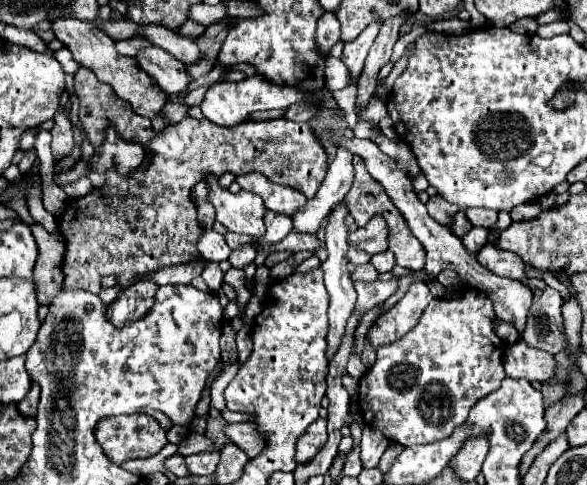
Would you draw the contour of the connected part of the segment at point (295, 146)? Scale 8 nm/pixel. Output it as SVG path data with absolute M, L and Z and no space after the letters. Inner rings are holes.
M80 67L74 75L74 83L78 99L84 99L80 103L80 121L90 123L90 127L114 125L116 131L132 143L148 141L150 159L148 165L142 161L142 165L130 175L120 175L114 169L106 171L104 185L74 199L56 219L66 241L62 265L64 289L98 293L100 281L106 275L116 275L118 285L128 287L134 275L150 273L164 265L194 261L198 257L196 241L200 237L200 225L196 219L192 187L208 175L260 173L272 183L302 191L308 199L318 193L318 187L324 181L328 157L308 123L274 119L222 127L206 119L198 121L186 117L176 125L154 131L148 117L134 113L130 103L120 99L108 83L98 81L90 69ZM92 103L100 105L100 113L96 115L98 119L92 119ZM102 103L106 103L106 111ZM116 113L122 113L122 125L114 123Z

